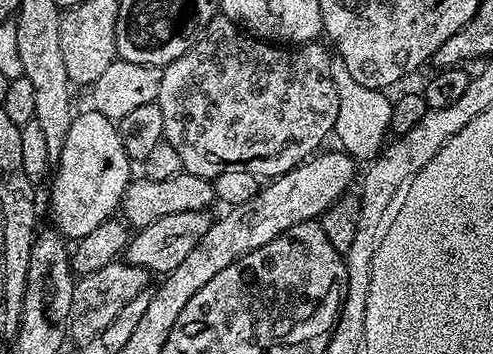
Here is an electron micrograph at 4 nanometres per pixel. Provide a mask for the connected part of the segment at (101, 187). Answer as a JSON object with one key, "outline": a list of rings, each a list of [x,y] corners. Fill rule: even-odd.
{"outline":[[[85,109],[81,115],[79,112],[72,120],[70,133],[66,133],[66,145],[54,163],[51,226],[68,241],[86,237],[86,233],[98,229],[123,204],[126,189],[134,178],[132,167],[133,160],[122,149],[119,126],[97,111]]]}

